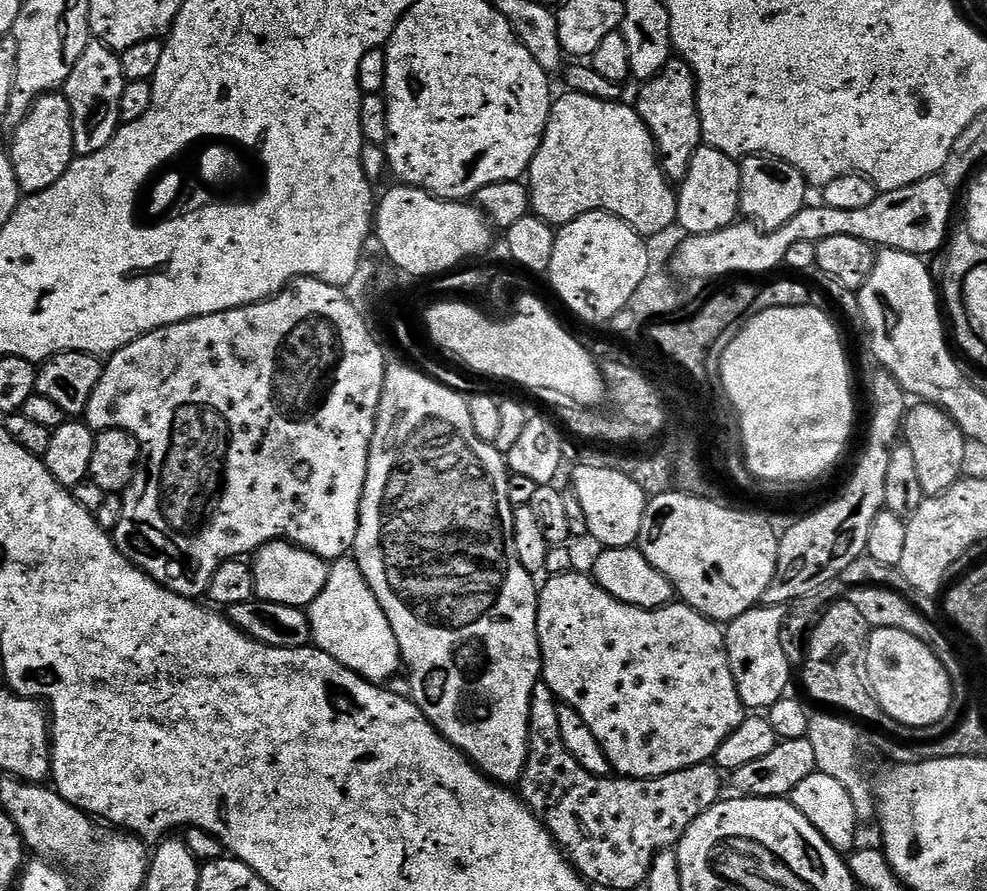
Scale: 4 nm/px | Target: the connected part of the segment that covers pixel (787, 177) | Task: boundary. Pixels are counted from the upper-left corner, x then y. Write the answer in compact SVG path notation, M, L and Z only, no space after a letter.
M746 156L739 161L740 166L740 210L739 215L764 230L786 226L798 210L808 203L810 185L804 175L790 162L782 162L773 156Z

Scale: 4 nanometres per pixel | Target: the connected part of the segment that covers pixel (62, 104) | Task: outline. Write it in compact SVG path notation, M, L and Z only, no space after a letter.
M59 91L40 96L34 102L30 114L26 114L26 118L11 136L10 155L21 193L41 192L54 186L54 182L58 182L58 178L66 174L74 159L74 130L70 102Z

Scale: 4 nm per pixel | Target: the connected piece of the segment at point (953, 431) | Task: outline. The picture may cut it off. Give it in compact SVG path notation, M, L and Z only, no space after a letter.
M923 402L913 403L903 419L902 440L914 454L918 479L922 482L925 497L942 495L961 478L966 438L954 418L944 413L943 408Z

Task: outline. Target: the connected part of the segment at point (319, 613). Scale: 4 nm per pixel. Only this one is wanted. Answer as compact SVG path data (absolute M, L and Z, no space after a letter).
M351 555L331 561L326 586L322 594L318 594L318 598L314 598L314 602L308 605L306 611L312 631L312 644L326 654L330 654L330 658L334 658L339 664L346 666L354 674L358 674L363 680L383 685L401 671L400 647L398 638L394 638L390 618L386 618L378 598L374 598L374 590L370 590L358 562Z

